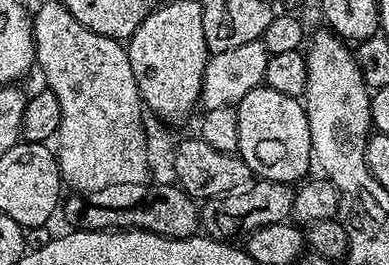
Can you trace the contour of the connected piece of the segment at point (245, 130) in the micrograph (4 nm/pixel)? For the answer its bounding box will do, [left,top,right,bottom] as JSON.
[235,85,314,185]

